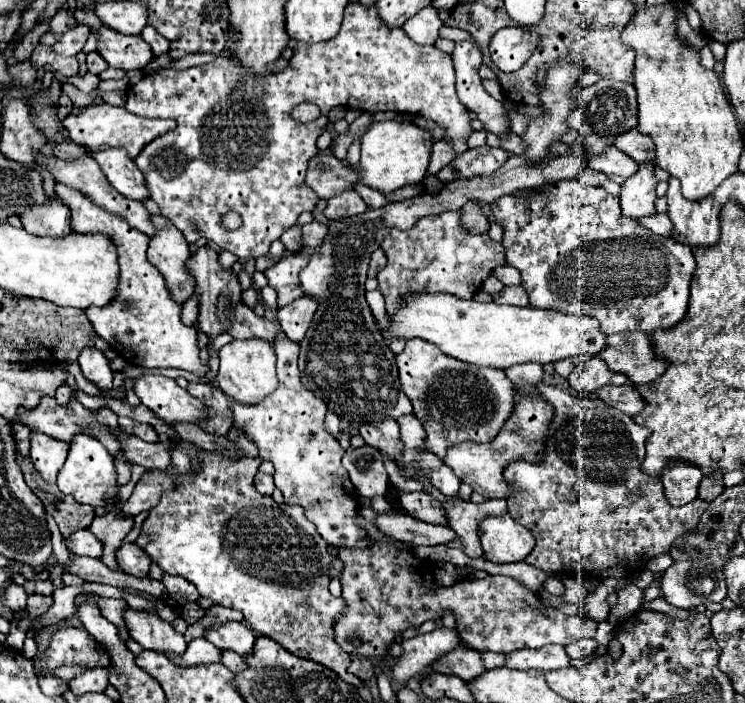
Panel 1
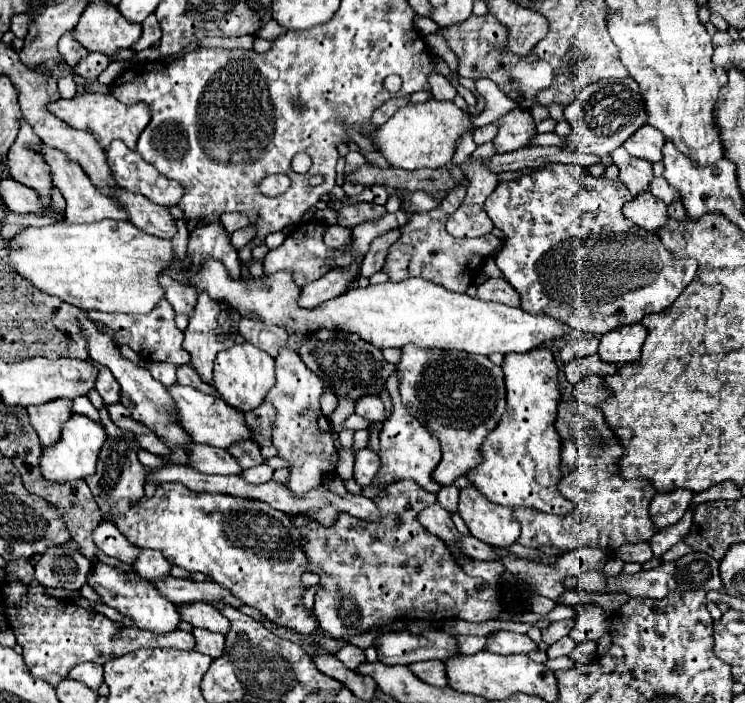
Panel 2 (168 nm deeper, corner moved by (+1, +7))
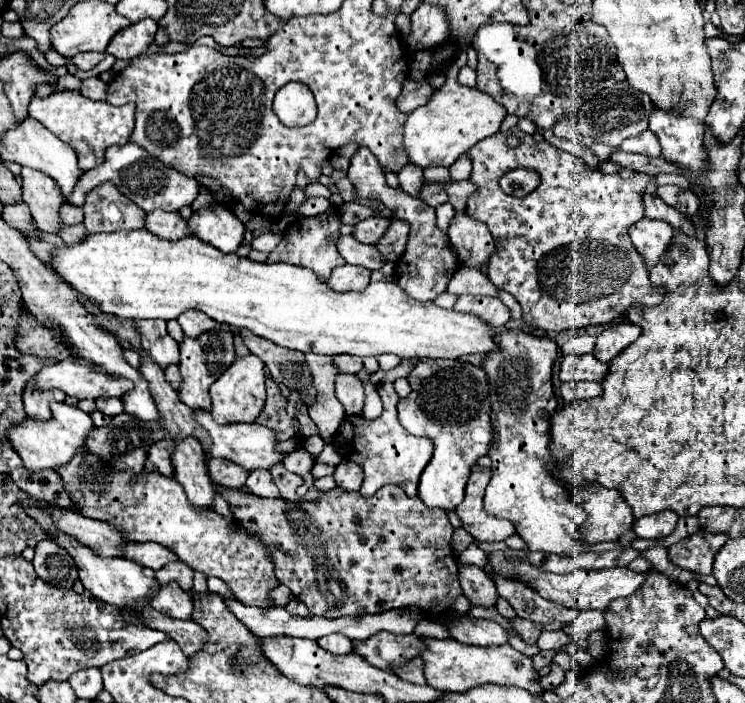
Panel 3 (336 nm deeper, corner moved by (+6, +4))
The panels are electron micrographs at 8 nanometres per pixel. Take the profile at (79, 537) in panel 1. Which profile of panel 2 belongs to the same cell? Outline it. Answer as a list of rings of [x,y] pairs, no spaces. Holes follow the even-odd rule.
[[[102,522],[102,524],[92,532],[92,538],[94,538],[96,546],[98,546],[102,552],[106,552],[108,556],[118,558],[118,560],[122,560],[122,562],[126,562],[126,564],[136,562],[136,558],[138,558],[138,554],[140,554],[140,548],[138,548],[138,546],[132,546],[112,522]]]

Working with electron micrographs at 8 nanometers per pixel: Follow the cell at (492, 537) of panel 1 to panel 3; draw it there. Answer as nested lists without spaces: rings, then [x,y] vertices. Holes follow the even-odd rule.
[[[475,465],[467,489],[465,499],[459,507],[455,507],[455,513],[459,515],[463,529],[479,543],[495,543],[505,541],[515,533],[515,527],[507,519],[499,519],[495,515],[487,515],[483,509],[483,493],[487,487],[487,473],[489,469],[481,469]]]

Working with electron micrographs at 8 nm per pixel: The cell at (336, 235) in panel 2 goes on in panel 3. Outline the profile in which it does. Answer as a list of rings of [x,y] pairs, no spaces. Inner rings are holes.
[[[341,235],[339,237],[337,251],[339,251],[339,255],[343,255],[343,259],[347,263],[361,265],[361,267],[365,267],[369,271],[383,267],[381,253],[377,253],[375,245],[363,245],[355,237],[351,237],[351,235]]]

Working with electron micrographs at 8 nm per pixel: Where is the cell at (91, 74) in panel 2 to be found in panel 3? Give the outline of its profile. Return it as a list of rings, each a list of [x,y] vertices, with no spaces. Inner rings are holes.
[[[89,77],[89,79],[81,81],[79,93],[83,97],[93,99],[93,101],[103,101],[105,99],[105,89],[107,89],[107,83],[103,83],[99,77]]]

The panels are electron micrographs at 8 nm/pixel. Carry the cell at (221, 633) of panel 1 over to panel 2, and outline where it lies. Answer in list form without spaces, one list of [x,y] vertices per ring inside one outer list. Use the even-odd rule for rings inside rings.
[[[188,602],[188,604],[176,604],[176,608],[180,618],[184,622],[190,622],[192,626],[206,628],[210,632],[222,632],[222,634],[230,630],[230,622],[212,604]]]

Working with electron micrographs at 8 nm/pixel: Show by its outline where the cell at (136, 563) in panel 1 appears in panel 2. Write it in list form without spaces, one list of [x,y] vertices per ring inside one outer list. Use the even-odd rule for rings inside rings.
[[[142,550],[138,560],[134,562],[134,570],[146,578],[146,580],[160,580],[160,578],[168,578],[170,576],[170,568],[172,564],[158,552],[158,550]]]

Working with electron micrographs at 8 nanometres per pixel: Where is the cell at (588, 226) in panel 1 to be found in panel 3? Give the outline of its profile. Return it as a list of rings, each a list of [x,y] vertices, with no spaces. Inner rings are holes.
[[[513,127],[507,133],[495,133],[493,137],[479,141],[469,151],[469,157],[473,161],[473,173],[469,181],[473,181],[479,189],[469,197],[467,213],[487,223],[495,239],[501,237],[507,241],[503,249],[491,257],[489,279],[495,287],[505,289],[519,301],[523,309],[523,321],[527,325],[543,331],[611,325],[621,319],[631,305],[655,307],[665,301],[667,289],[655,285],[649,279],[645,259],[635,249],[627,233],[627,229],[643,217],[641,193],[649,181],[645,173],[635,173],[631,179],[621,179],[619,175],[603,175],[601,171],[591,171],[581,157],[557,149],[547,141],[537,143],[519,127]],[[509,137],[517,137],[521,143],[517,147],[509,147]],[[513,169],[535,171],[541,179],[537,189],[525,197],[513,197],[501,191],[499,177]]]

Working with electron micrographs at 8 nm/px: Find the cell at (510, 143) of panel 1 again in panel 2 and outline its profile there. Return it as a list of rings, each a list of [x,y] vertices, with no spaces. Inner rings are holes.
[[[554,132],[537,134],[534,138],[532,138],[531,145],[563,147],[565,145],[565,140],[564,138],[556,135]]]

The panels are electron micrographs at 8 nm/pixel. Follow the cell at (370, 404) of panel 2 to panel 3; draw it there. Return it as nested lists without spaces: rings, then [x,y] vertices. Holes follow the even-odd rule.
[[[339,373],[335,381],[335,395],[343,403],[347,415],[361,415],[365,403],[365,391],[357,377],[349,373]]]

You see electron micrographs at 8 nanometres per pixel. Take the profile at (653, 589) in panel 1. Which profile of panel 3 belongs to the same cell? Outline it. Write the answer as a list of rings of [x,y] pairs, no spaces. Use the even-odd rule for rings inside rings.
[[[697,531],[695,535],[689,535],[679,543],[673,543],[669,547],[669,559],[673,565],[681,569],[709,575],[713,567],[713,557],[723,545],[725,545],[725,537]]]

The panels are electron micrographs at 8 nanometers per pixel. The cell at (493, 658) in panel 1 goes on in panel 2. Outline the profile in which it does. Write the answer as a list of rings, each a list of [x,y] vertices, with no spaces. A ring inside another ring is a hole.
[[[454,636],[454,638],[462,654],[476,654],[486,646],[486,636]]]

